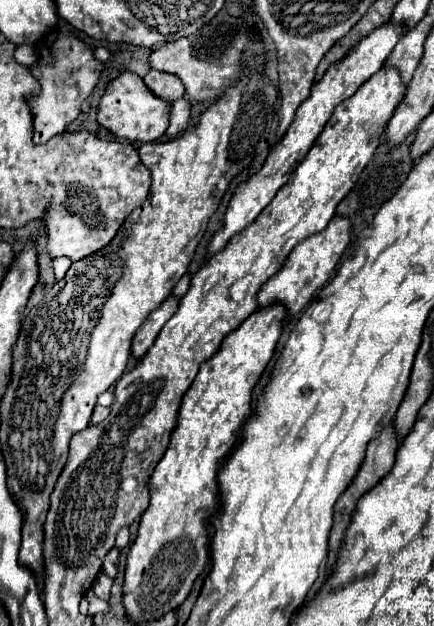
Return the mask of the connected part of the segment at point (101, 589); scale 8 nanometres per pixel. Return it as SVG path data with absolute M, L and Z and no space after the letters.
M100 571L100 573L98 573L98 579L96 579L96 583L94 583L94 593L96 593L96 597L100 597L100 599L110 599L110 589L112 589L112 579Z

